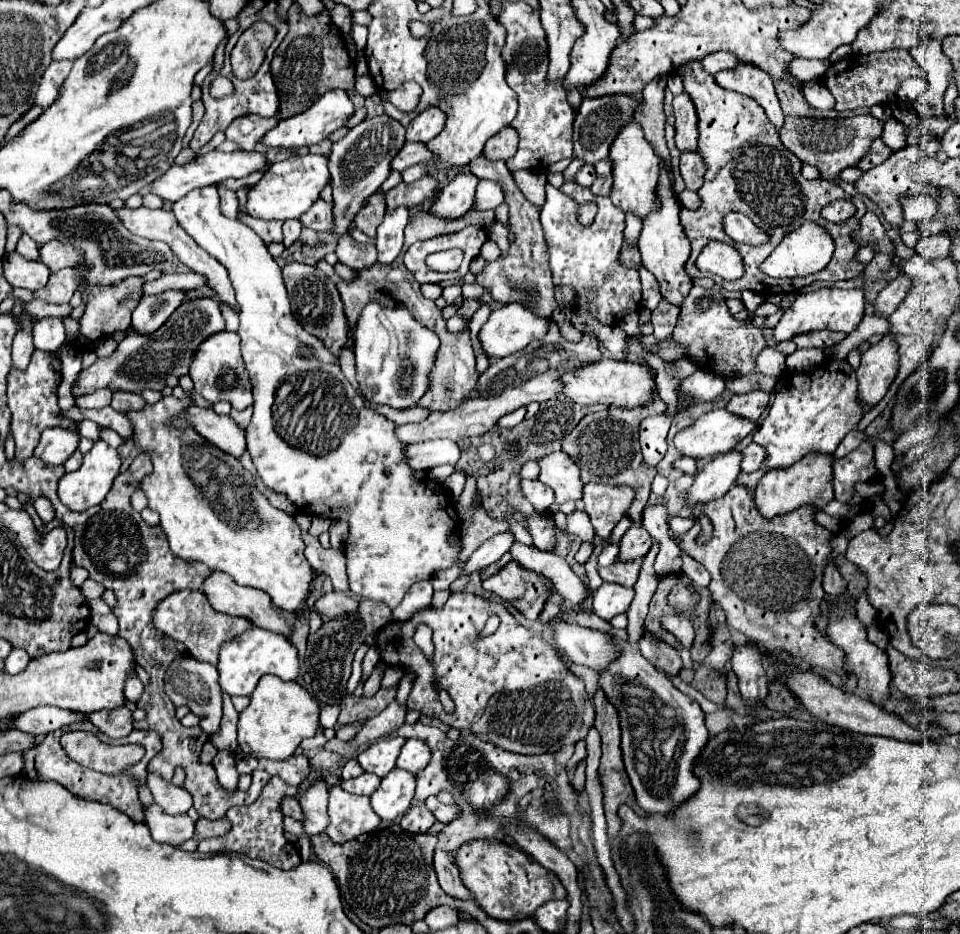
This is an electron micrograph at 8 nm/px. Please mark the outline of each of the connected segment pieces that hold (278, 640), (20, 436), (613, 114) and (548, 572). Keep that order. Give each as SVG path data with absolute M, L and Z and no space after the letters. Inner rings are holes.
M252 628L220 646L218 684L220 690L226 692L228 696L250 696L264 674L274 674L282 680L296 680L298 672L300 666L298 666L298 654L294 644L288 638L282 638L280 634L274 634L270 630Z
M34 350L32 360L28 370L18 372L18 370L10 370L8 374L8 408L12 412L12 434L16 440L16 458L28 458L32 456L38 438L42 434L44 428L50 426L68 426L68 430L76 430L78 424L62 418L58 412L58 398L56 398L56 390L60 386L60 374L54 372L52 368L52 352L42 352L42 350Z
M606 94L598 98L586 98L578 112L574 122L574 156L582 158L586 164L594 164L608 156L612 142L620 134L620 130L630 124L638 108L642 106L640 94Z
M514 542L510 548L512 558L528 570L534 570L542 576L546 576L552 582L554 592L558 592L566 604L578 606L586 598L586 588L582 580L572 572L568 562L552 552L542 552L536 546L524 546L520 542Z

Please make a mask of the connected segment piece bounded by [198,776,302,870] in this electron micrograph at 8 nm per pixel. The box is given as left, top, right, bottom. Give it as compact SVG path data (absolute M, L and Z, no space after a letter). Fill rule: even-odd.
M272 776L254 804L250 804L250 806L234 806L234 808L230 808L226 812L226 818L232 822L232 830L228 834L220 836L220 838L202 840L198 844L198 852L202 852L202 854L238 852L238 854L246 854L248 858L258 858L258 860L264 860L268 864L274 864L276 868L282 868L282 870L298 866L302 860L300 860L300 854L298 854L296 846L290 844L284 838L284 828L282 828L284 814L280 810L282 800L292 798L296 794L298 794L298 786L290 786L282 778Z

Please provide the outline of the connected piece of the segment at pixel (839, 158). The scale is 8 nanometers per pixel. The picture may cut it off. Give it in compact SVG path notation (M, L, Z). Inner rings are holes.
M870 114L824 120L824 118L800 118L800 116L784 116L784 124L778 130L782 144L796 154L804 164L812 164L820 170L822 178L834 180L836 174L848 166L854 166L858 158L866 156L872 142L880 138L884 122L876 120Z

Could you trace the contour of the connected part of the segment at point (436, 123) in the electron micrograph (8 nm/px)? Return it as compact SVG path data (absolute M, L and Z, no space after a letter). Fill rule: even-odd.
M426 108L424 112L420 112L420 116L416 116L414 122L410 122L410 126L406 128L406 140L408 142L422 142L428 144L432 138L436 138L444 124L446 124L446 114L442 114L442 110L438 108Z

